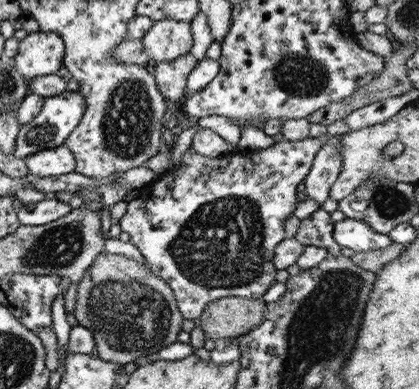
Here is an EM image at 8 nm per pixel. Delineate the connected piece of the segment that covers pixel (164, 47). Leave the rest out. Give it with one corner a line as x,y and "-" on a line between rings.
172,19
159,20
152,23
142,38
143,49
149,56
149,64
174,60
183,54
189,52
193,43
191,28
189,23
182,21
173,21

